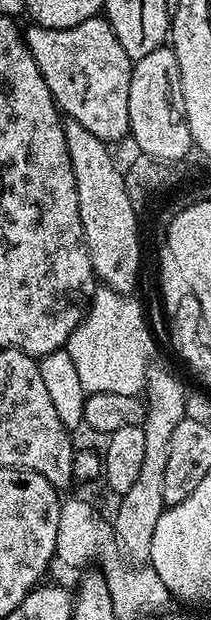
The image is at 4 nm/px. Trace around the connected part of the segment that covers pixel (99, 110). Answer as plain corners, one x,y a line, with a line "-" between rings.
105,16
90,17
78,26
54,30
35,23
25,26
24,36
48,91
69,120
81,123
96,139
115,143
130,132
128,123
128,83
132,83
134,62
120,47
116,31

